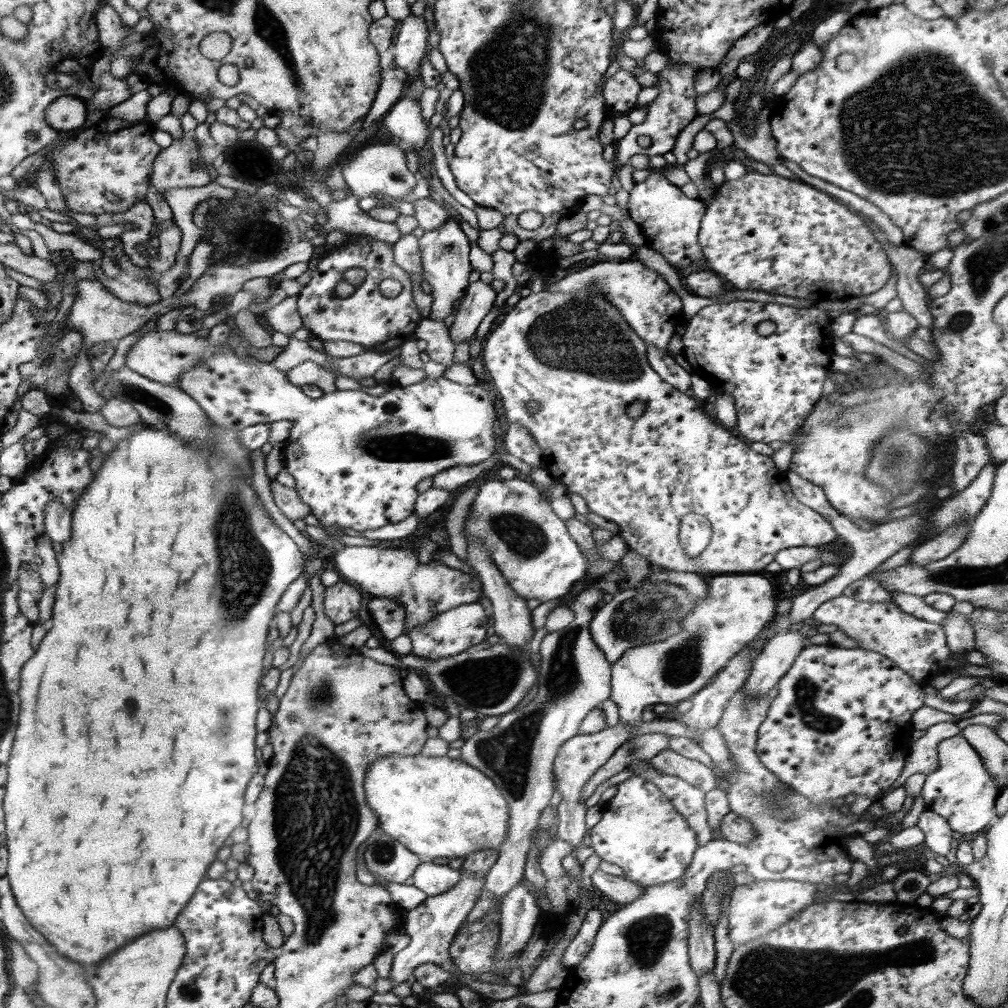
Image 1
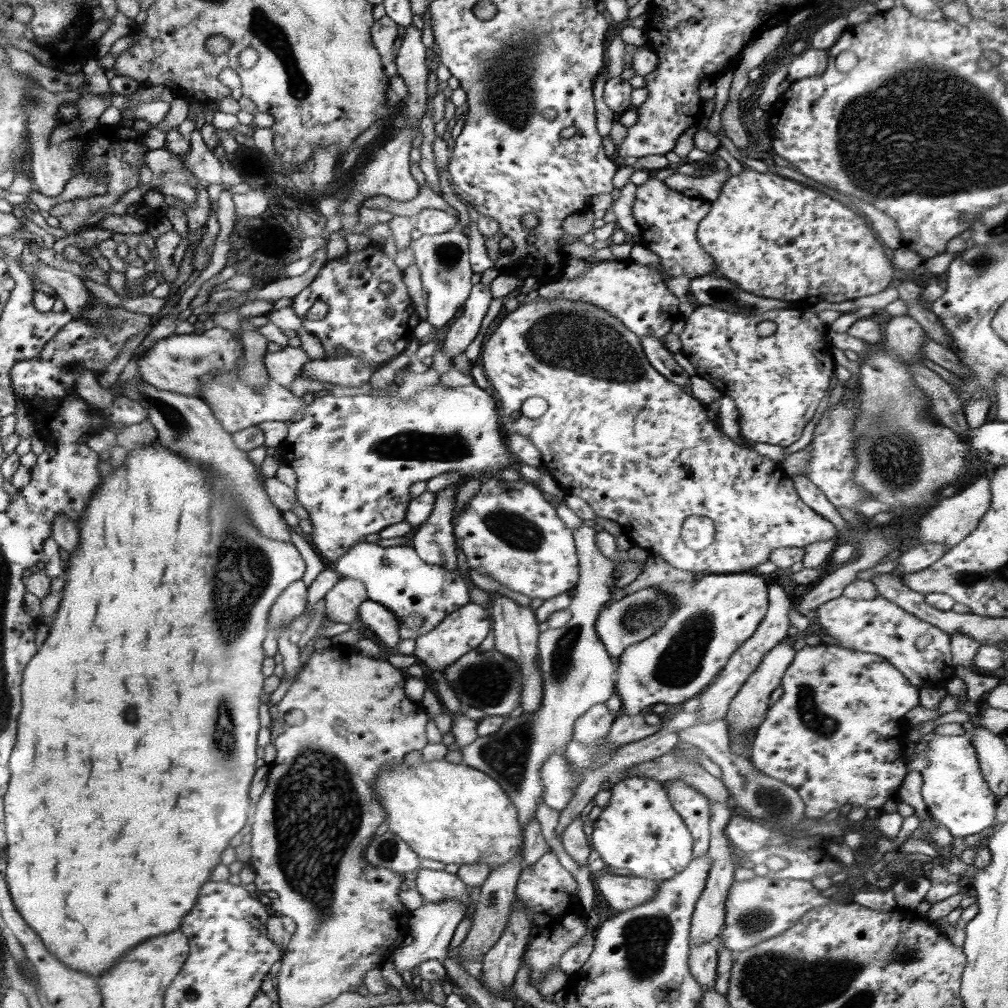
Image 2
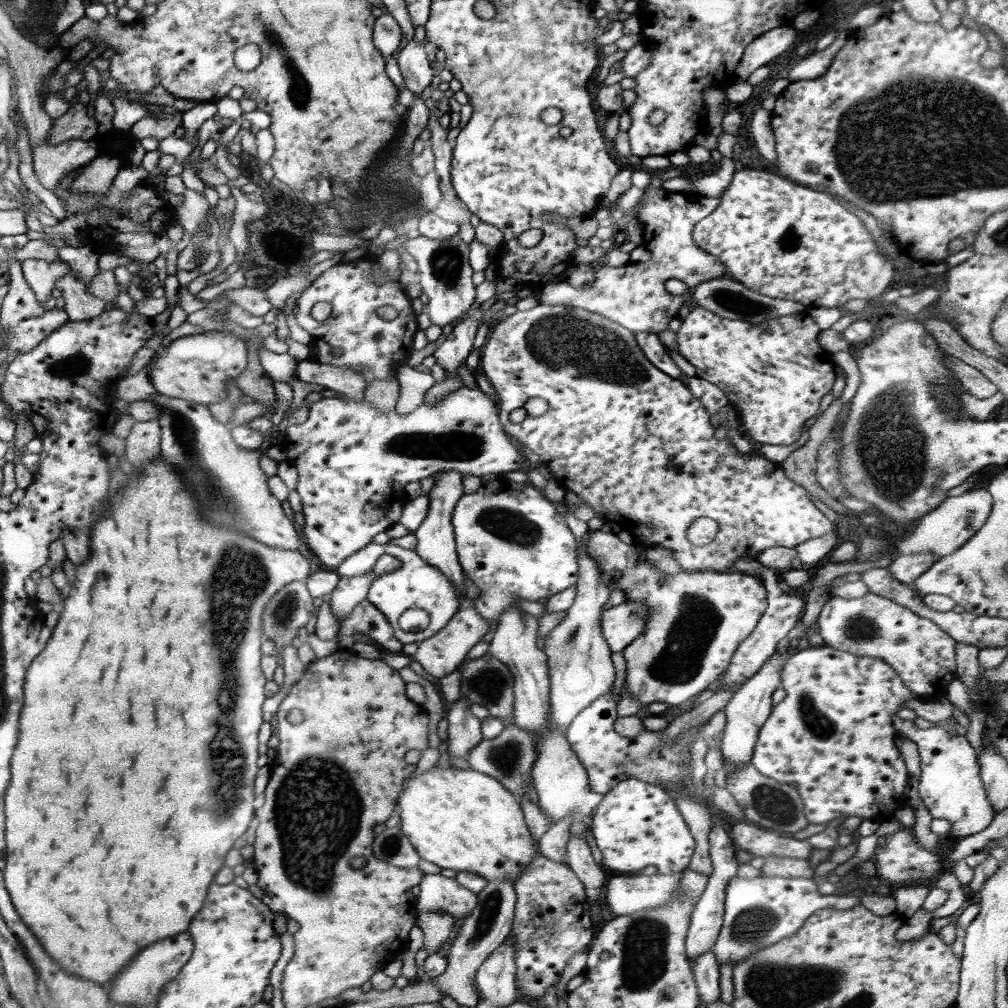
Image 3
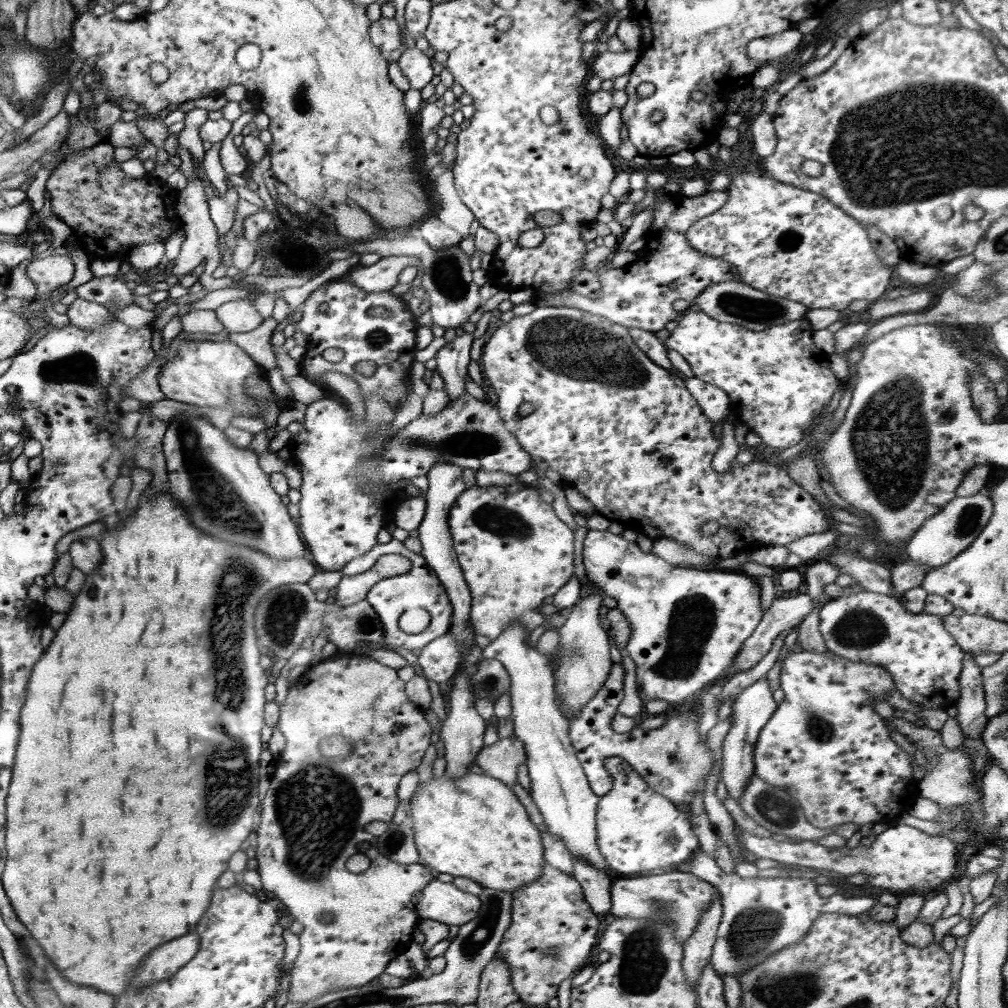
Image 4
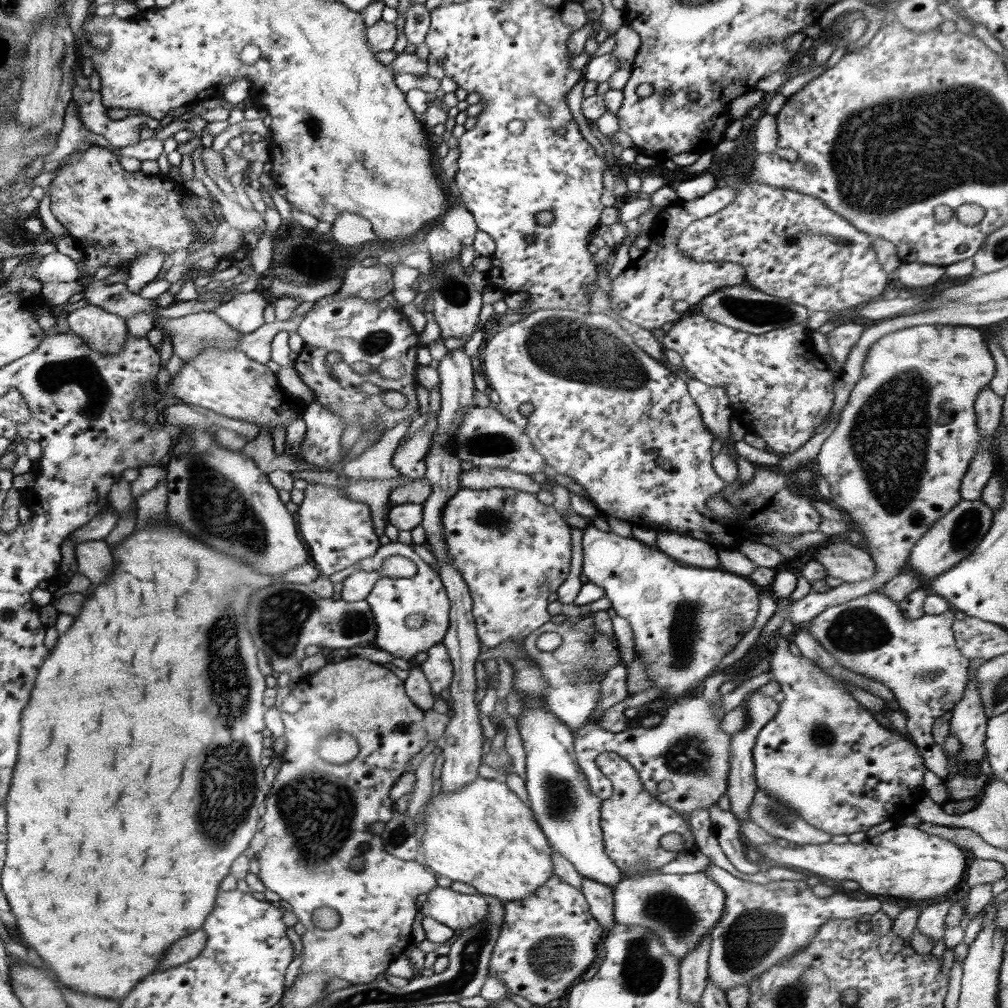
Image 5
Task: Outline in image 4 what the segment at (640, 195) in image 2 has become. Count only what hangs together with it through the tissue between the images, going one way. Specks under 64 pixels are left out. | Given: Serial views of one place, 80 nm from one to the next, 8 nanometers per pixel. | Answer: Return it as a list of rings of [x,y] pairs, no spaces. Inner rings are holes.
[[[706,192],[695,198],[672,193],[664,201],[656,201],[652,209],[652,225],[644,240],[646,247],[641,255],[625,267],[604,268],[598,271],[601,293],[597,300],[582,296],[573,290],[560,294],[549,294],[546,302],[550,306],[570,307],[574,313],[588,312],[621,324],[626,328],[642,328],[648,332],[658,332],[671,320],[678,320],[680,313],[673,308],[677,300],[694,304],[698,295],[711,284],[737,280],[738,271],[722,258],[708,256],[687,245],[686,232],[700,218],[713,214],[728,201],[726,192]],[[670,284],[676,284],[671,288]]]

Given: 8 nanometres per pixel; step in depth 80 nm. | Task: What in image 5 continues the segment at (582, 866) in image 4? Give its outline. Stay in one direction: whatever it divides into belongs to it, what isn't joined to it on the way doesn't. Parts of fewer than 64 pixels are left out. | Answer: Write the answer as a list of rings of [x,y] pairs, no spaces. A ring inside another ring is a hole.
[[[585,876],[582,878],[581,891],[589,904],[589,911],[600,923],[604,932],[610,931],[617,924],[613,913],[615,907],[613,888]]]

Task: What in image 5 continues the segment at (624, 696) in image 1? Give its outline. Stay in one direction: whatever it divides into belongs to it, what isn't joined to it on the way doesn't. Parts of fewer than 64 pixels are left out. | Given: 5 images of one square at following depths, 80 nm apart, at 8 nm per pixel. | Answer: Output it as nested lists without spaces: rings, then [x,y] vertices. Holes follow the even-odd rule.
[[[593,524],[583,530],[582,546],[584,576],[595,587],[604,588],[611,609],[630,623],[635,656],[642,660],[642,670],[652,682],[650,688],[662,689],[662,696],[676,700],[695,692],[698,684],[722,669],[730,652],[755,623],[759,611],[758,589],[742,575],[719,567],[709,569],[679,563],[633,536],[622,537],[612,531],[599,530]]]

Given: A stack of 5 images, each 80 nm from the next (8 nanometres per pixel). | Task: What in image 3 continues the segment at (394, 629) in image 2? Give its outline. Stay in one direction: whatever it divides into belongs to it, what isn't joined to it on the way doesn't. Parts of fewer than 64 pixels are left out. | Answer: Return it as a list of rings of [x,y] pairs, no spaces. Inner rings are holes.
[[[363,600],[357,604],[350,613],[350,616],[340,619],[337,642],[339,650],[351,650],[356,643],[354,634],[370,636],[374,642],[390,650],[392,653],[402,651],[402,643],[394,636],[392,625],[385,618],[384,614],[378,610],[368,600]]]

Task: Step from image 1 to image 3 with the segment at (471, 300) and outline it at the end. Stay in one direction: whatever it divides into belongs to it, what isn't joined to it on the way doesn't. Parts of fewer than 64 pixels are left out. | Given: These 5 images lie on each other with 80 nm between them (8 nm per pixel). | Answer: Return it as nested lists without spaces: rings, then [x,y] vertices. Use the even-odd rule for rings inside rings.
[[[495,280],[486,281],[476,287],[474,304],[460,322],[453,324],[452,333],[446,336],[445,341],[433,353],[436,363],[447,372],[447,376],[457,376],[461,362],[465,362],[473,350],[472,343],[479,327],[479,321],[491,298],[495,295],[495,290]]]

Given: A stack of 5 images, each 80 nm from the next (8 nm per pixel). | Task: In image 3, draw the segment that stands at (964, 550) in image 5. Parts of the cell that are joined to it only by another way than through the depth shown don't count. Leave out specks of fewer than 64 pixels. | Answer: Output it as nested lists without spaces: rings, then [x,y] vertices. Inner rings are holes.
[[[977,486],[962,496],[949,496],[940,506],[920,519],[920,524],[916,526],[911,536],[907,537],[904,542],[900,540],[894,547],[900,555],[929,552],[937,556],[936,560],[948,556],[966,544],[982,528],[990,516],[992,507],[993,498],[985,486]]]

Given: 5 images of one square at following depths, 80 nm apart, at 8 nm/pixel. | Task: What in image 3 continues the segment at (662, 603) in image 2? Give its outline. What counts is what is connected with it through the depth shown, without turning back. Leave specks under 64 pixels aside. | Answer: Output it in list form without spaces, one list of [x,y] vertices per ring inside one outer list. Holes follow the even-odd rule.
[[[639,600],[625,601],[603,612],[602,632],[611,653],[622,653],[644,630],[647,606]]]

